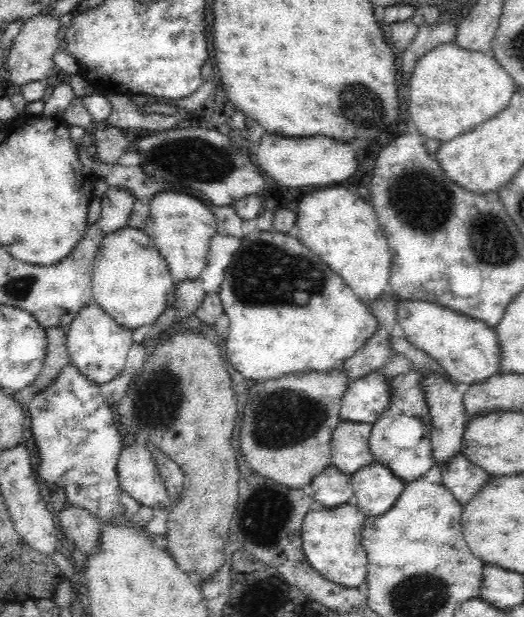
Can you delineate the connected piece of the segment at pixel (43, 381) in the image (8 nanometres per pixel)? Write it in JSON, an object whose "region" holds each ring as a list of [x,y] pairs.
{"region":[[[52,327],[45,330],[48,340],[47,354],[42,371],[38,374],[38,379],[35,381],[35,395],[49,387],[54,382],[54,379],[57,379],[58,371],[71,363],[66,345],[66,327]]]}

